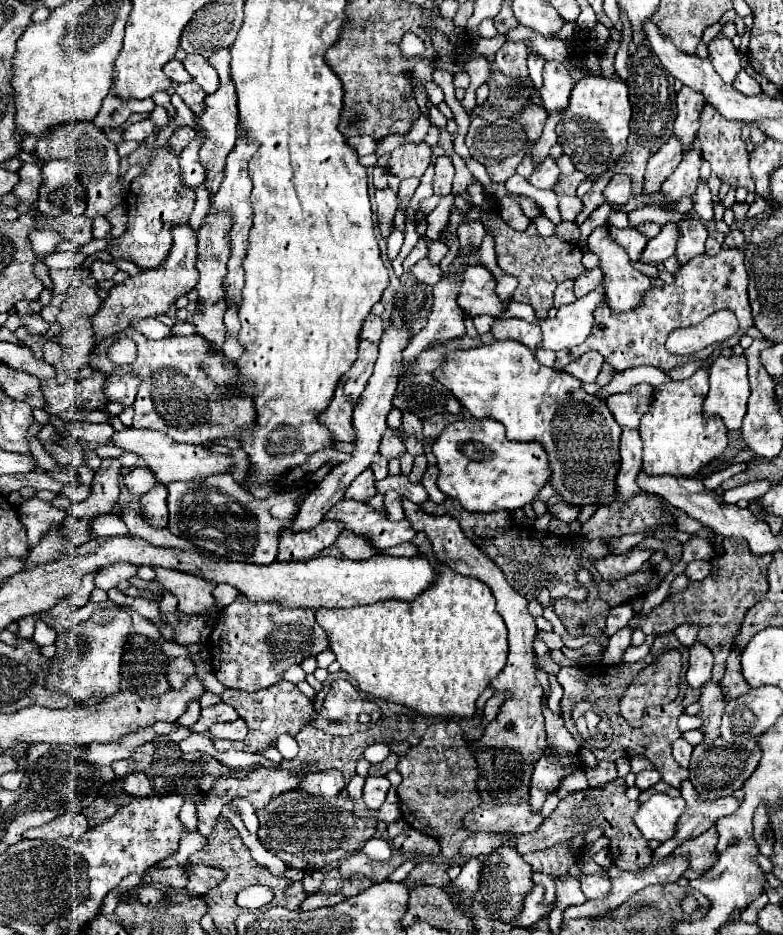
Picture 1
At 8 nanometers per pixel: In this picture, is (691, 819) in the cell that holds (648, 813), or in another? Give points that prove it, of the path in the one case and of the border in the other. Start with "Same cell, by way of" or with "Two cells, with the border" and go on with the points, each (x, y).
Two cells, with the border (662, 842), (669, 841), (674, 837), (680, 817), (687, 809), (687, 801), (681, 796)

